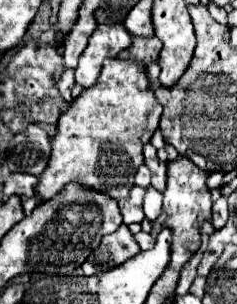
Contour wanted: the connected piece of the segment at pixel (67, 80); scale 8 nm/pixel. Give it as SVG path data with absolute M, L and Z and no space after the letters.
M66 69L64 75L62 75L62 81L60 81L60 93L62 97L66 99L66 103L72 103L72 97L70 97L70 91L74 87L74 69Z

